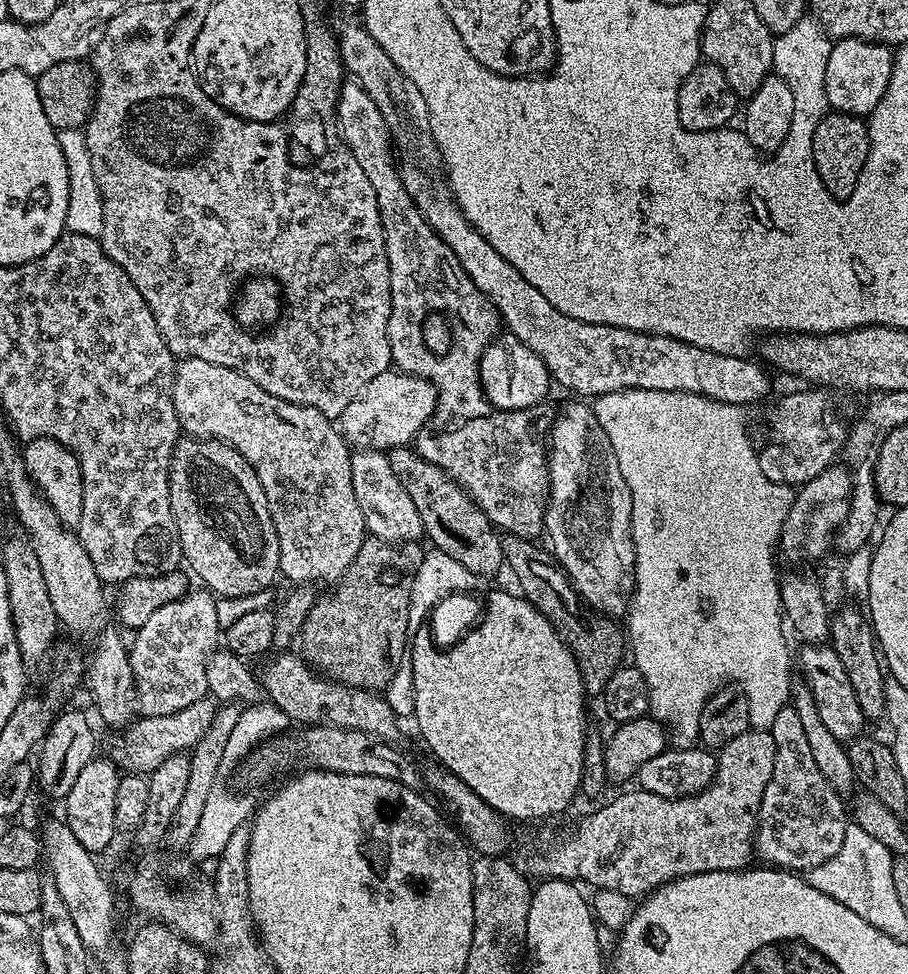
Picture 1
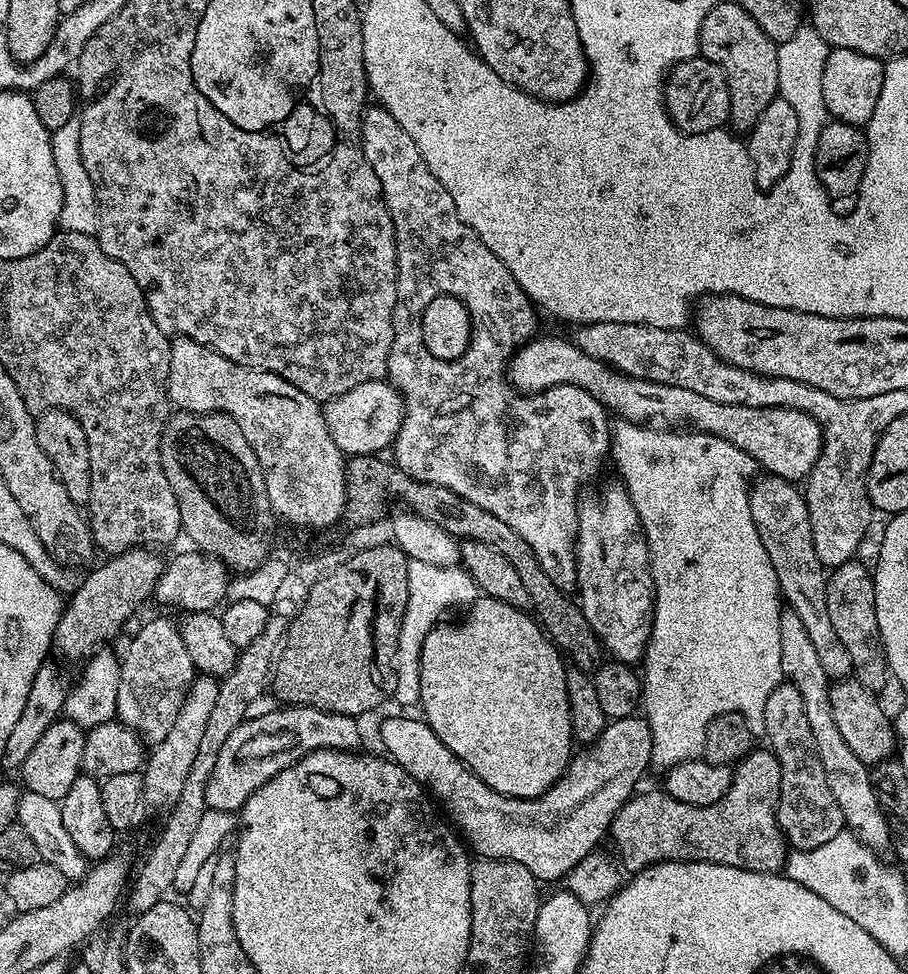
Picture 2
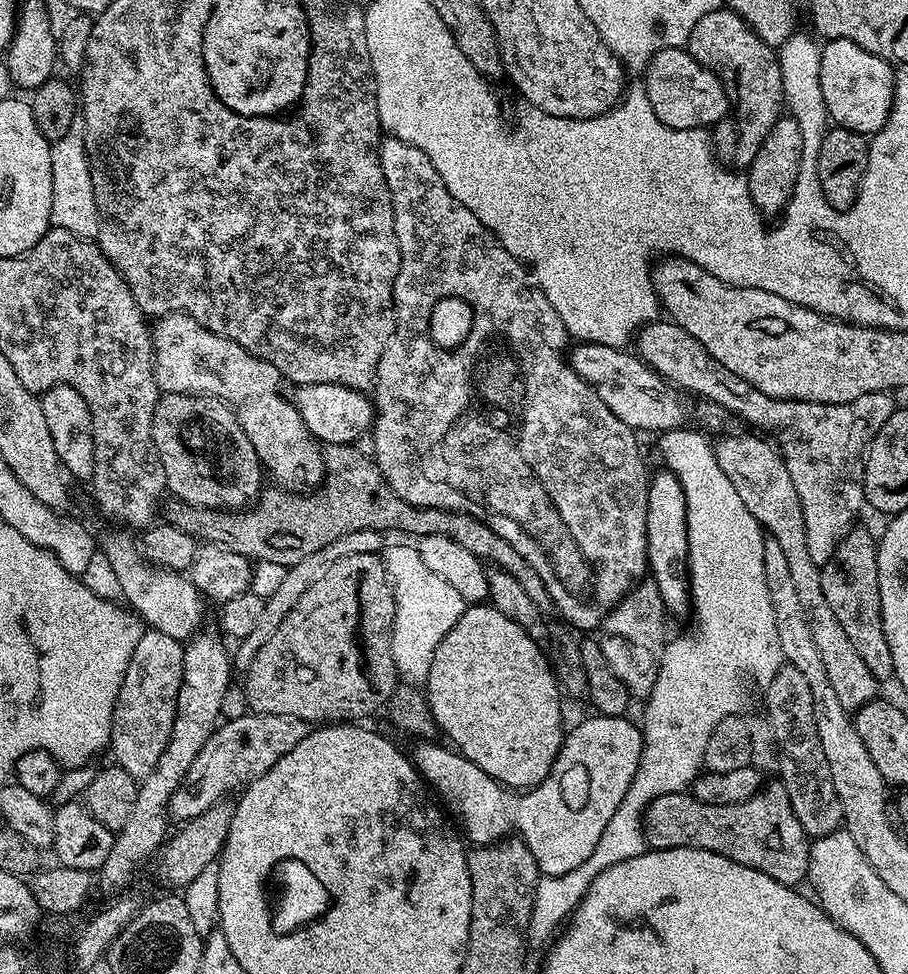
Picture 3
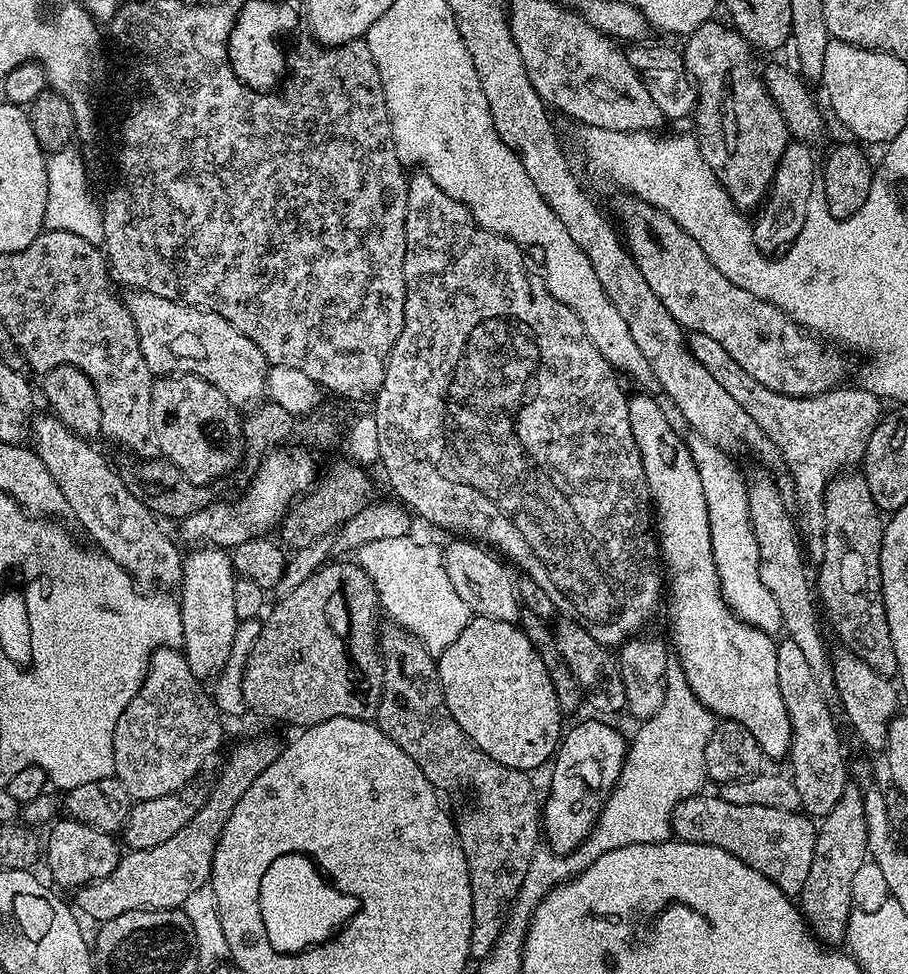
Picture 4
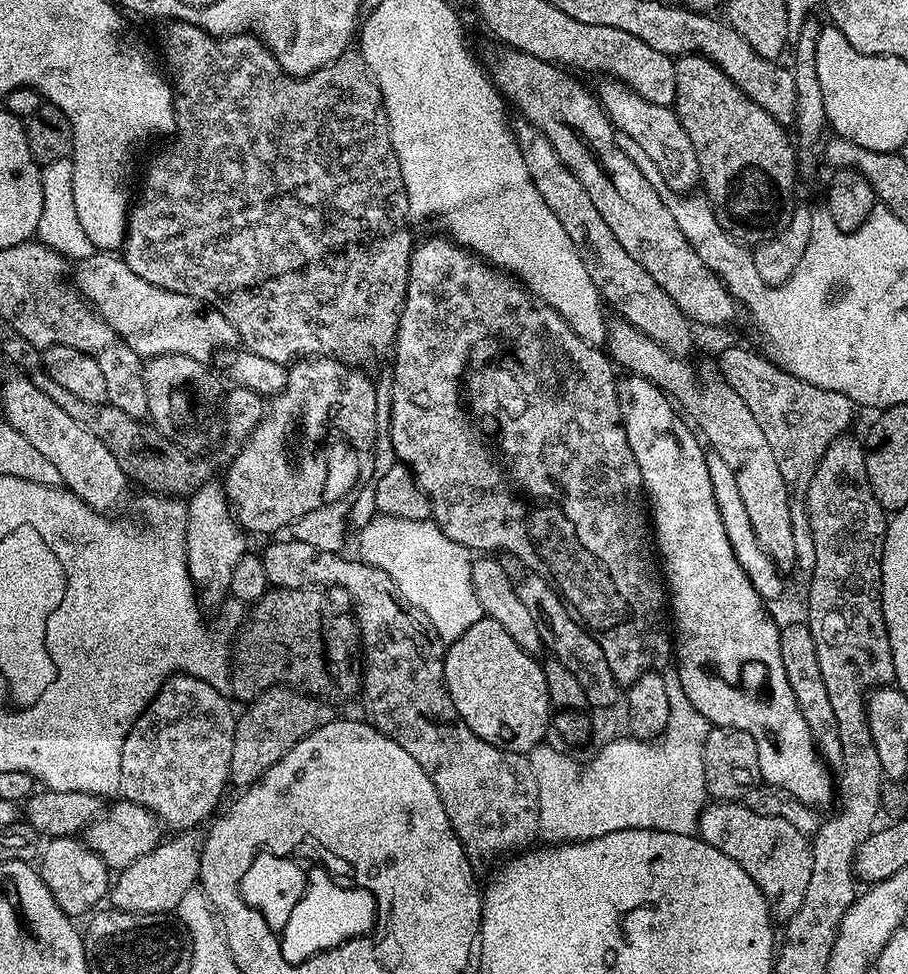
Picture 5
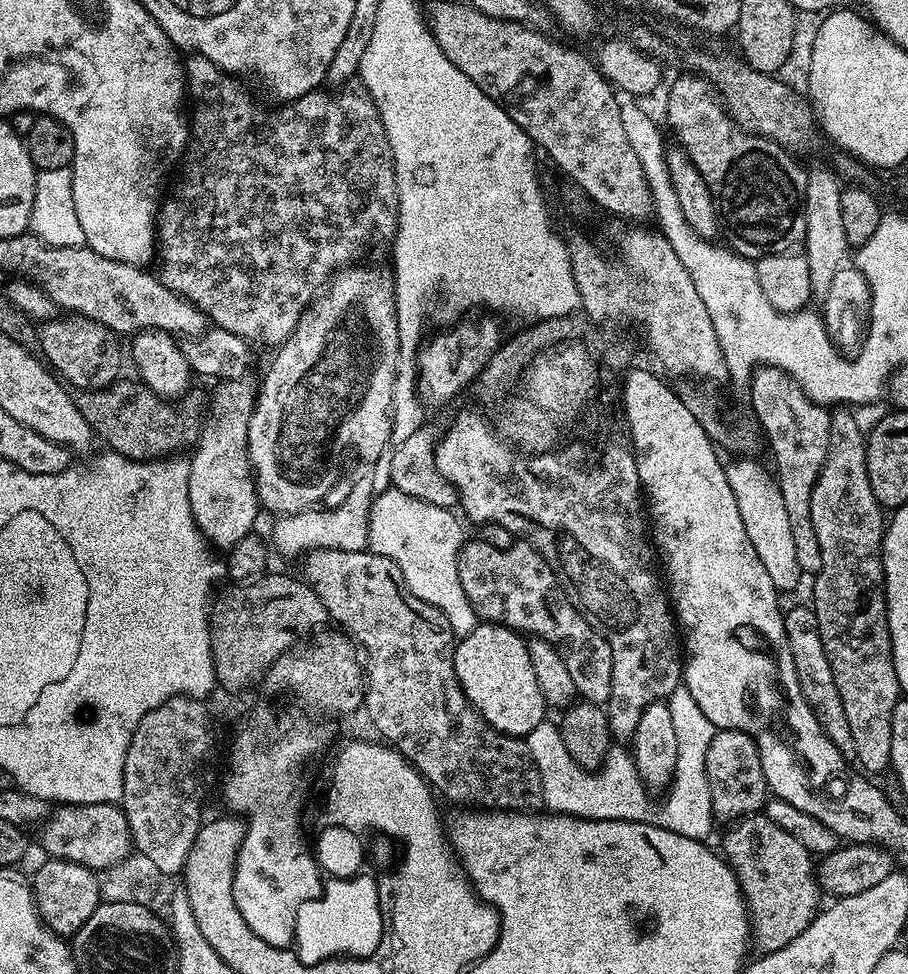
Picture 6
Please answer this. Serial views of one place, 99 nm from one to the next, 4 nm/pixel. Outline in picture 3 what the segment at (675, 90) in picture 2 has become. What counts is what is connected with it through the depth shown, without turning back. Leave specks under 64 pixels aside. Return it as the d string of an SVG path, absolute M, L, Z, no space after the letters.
M667 48L655 52L642 73L642 87L654 106L654 114L666 126L711 129L730 111L730 97L724 93L722 82L709 68L702 67L684 48Z

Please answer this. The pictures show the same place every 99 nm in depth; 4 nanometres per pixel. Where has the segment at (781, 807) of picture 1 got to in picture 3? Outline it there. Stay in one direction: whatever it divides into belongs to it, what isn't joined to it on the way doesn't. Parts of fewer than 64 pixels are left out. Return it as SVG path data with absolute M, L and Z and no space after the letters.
M785 662L763 691L768 724L772 727L772 736L776 739L777 750L780 751L778 779L786 786L794 818L802 822L802 830L806 830L810 838L837 831L844 822L842 802L838 798L838 790L834 790L834 778L830 778L826 754L822 754L818 726L814 726L814 698L806 683L806 674Z

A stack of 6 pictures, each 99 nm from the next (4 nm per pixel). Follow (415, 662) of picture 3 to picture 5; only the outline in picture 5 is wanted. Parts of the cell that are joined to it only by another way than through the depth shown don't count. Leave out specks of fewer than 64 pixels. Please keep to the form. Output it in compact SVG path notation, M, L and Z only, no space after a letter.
M383 514L376 518L360 532L359 559L378 570L386 570L402 598L430 618L441 640L457 640L470 630L470 626L474 626L474 622L485 619L478 594L474 594L474 556L469 548L442 534L440 527L431 519L396 520Z

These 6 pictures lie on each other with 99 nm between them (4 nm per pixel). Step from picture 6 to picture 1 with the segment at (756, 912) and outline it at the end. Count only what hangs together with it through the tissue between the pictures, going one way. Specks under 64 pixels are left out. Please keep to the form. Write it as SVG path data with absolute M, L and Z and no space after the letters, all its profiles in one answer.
M749 730L738 734L738 738L726 742L719 749L713 780L696 796L671 800L643 790L624 792L614 797L605 808L598 809L585 824L578 825L572 836L556 836L552 841L532 841L524 836L517 844L515 841L516 856L511 857L512 865L529 878L576 882L584 879L586 883L593 884L593 889L614 890L631 898L643 898L663 884L683 876L747 869L754 860L756 818L760 814L762 794L766 794L770 774L774 774L775 753L771 731Z

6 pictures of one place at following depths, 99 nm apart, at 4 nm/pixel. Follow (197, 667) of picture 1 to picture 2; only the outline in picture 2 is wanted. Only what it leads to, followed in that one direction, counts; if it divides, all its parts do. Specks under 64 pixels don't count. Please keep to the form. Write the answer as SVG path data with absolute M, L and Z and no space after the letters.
M148 620L136 632L136 637L128 644L124 656L120 660L120 681L118 682L118 698L116 699L115 719L125 724L130 730L139 734L145 745L155 746L166 738L170 726L174 726L174 718L178 718L178 710L188 697L188 691L198 673L192 665L190 653L186 650L186 642L182 642L179 627L168 620Z

